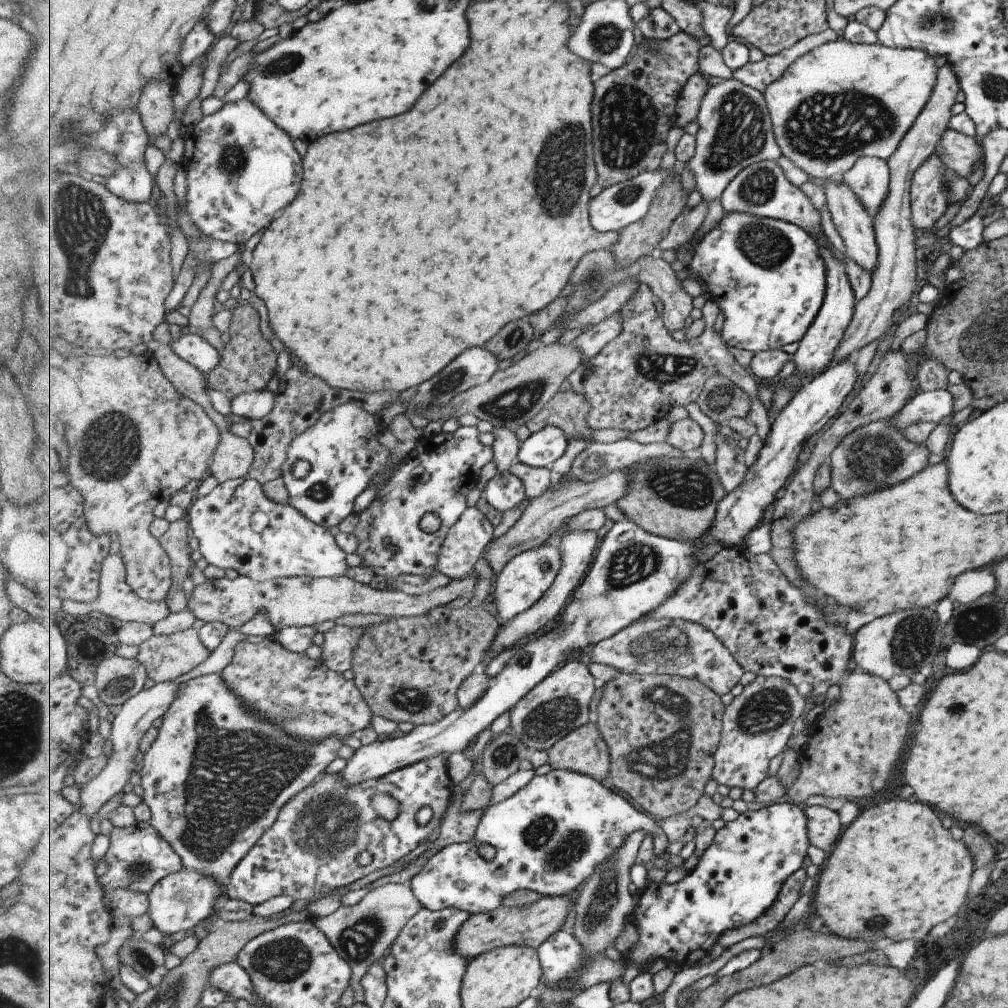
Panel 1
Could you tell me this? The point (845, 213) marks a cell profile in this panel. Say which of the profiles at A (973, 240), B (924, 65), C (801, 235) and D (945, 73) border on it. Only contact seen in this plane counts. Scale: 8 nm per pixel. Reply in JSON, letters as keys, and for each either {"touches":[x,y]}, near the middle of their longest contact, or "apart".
{"A":"apart","B":{"touches":[831,178]},"C":"apart","D":{"touches":[875,245]}}

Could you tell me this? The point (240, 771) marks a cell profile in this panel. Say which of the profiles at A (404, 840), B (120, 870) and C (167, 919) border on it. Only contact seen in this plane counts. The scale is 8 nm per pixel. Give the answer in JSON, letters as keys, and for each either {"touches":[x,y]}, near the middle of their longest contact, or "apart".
{"A":{"touches":[272,826]},"B":{"touches":[168,843]},"C":{"touches":[207,873]}}

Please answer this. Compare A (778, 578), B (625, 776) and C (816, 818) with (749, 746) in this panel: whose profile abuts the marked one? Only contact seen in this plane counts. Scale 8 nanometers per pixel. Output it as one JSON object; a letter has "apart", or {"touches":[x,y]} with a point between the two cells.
{"A":{"touches":[779,676]},"B":{"touches":[718,748]},"C":"apart"}

